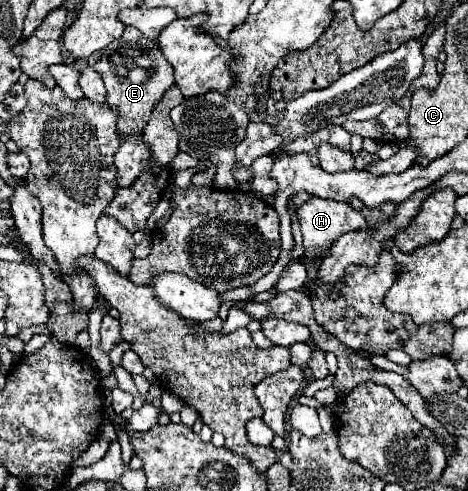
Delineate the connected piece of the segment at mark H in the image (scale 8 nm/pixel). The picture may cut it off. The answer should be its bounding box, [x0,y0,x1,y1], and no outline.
[299,197,369,261]

